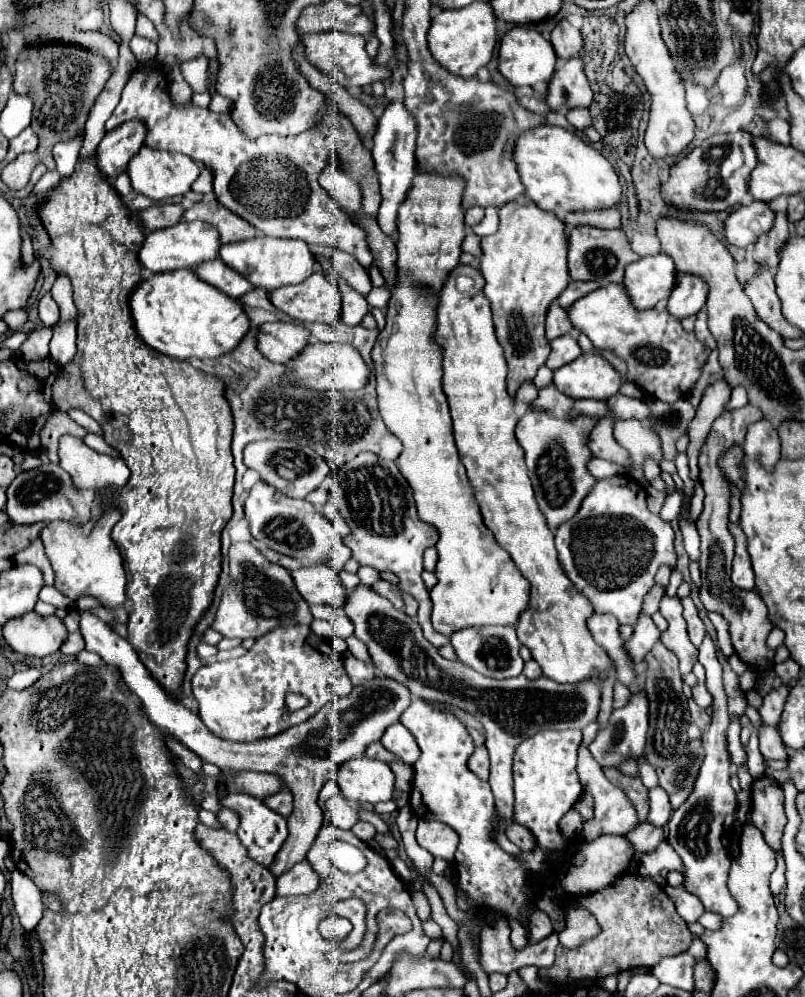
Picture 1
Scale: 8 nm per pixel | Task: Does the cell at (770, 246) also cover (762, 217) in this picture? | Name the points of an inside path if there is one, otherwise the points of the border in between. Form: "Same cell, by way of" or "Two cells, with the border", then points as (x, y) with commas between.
Two cells, with the border (750, 249), (759, 240), (759, 237), (761, 237), (761, 235), (768, 233), (773, 228), (776, 212)

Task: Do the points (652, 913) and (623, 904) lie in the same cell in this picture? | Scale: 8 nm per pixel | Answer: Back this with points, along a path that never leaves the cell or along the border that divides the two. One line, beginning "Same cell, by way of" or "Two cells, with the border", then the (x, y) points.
Same cell, by way of (634, 921)

